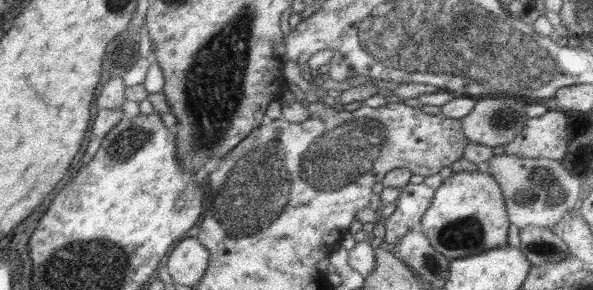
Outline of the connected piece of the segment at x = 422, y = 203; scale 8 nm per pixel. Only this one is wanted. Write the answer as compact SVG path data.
M409 183L401 189L394 202L396 208L390 217L384 219L386 238L384 245L392 247L399 237L410 230L422 230L421 219L430 207L435 190L425 183Z

